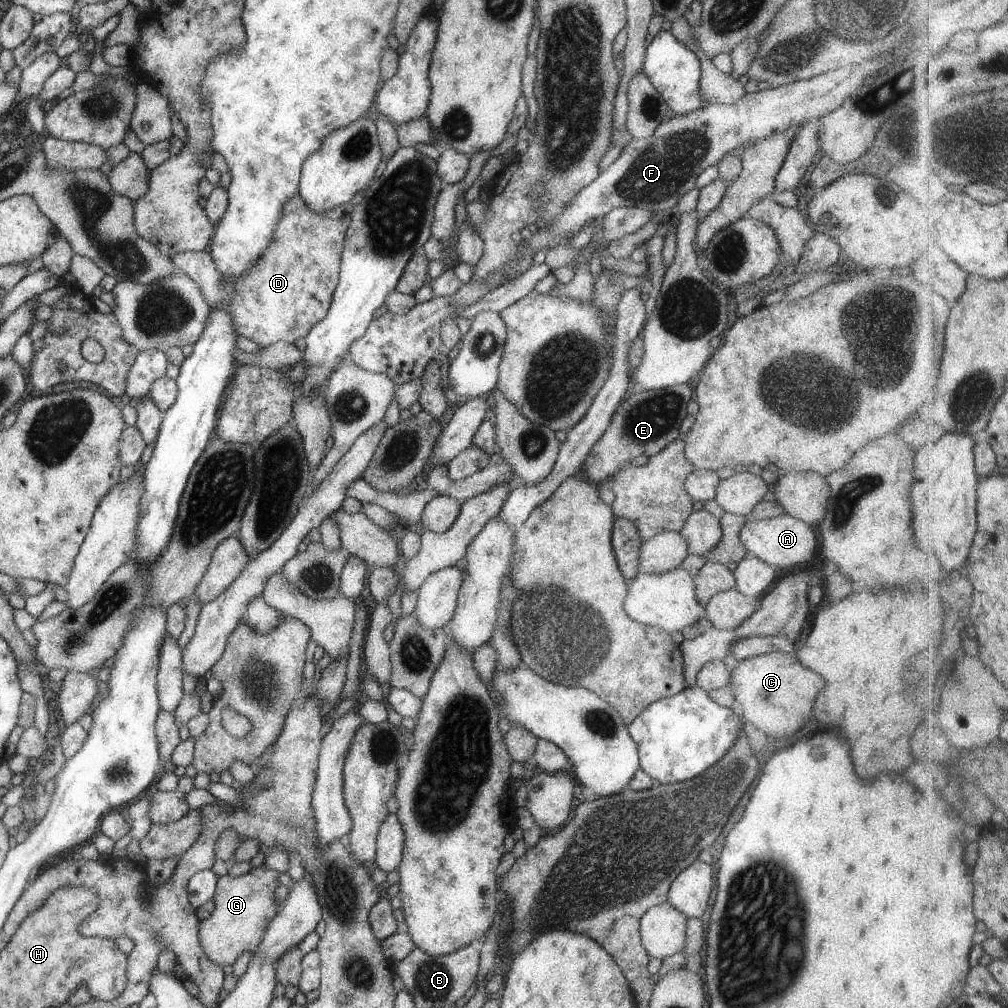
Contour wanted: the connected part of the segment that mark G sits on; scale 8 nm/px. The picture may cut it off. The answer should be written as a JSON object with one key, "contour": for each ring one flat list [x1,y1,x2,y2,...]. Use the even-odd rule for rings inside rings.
{"contour":[[262,867,250,868,246,874,230,877,223,875,217,879,214,895,212,896,213,910,207,918,198,922,198,937,201,948,212,963,225,967,231,967,241,953,253,954,260,943,264,929,268,921,278,908,278,901,273,895,273,889,280,885,277,881,279,873,270,868]]}

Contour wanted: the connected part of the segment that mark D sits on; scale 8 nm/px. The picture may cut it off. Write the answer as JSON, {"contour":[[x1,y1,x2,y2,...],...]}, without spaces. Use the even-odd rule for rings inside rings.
{"contour":[[296,192,283,205,279,220,272,230,272,241,264,248,263,254,248,268,248,271,227,287,220,282,220,274,215,268,209,251,183,251,170,257,176,270,187,274,195,284,200,286,205,302,211,307,225,309,232,318,235,334,249,338,266,347,277,340,293,343,297,338,303,338,309,329,319,322,331,304,332,292,338,283,340,271,340,254,345,231,350,223,351,202,330,208,319,215,314,213,303,202]]}

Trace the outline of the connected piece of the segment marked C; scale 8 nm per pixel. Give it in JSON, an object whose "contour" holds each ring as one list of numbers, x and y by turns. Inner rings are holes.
{"contour":[[780,652,763,653,746,659,730,663,729,668,731,692,734,699,739,702,741,707,741,718,749,730,764,733,767,737,787,738,795,730,799,730,811,712,811,706,817,696,817,692,823,688,823,678,819,674,813,674,805,668,795,655]]}

